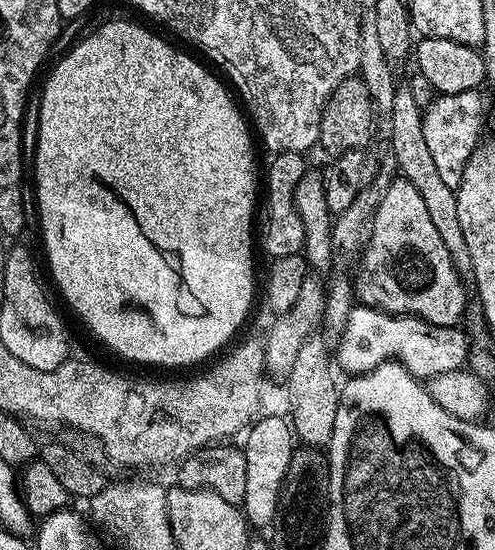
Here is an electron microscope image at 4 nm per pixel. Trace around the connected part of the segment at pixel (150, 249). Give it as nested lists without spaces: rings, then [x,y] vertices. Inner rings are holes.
[[[106,22],[96,27],[87,38],[80,39],[51,68],[42,86],[42,103],[38,106],[38,143],[34,146],[34,186],[38,189],[38,218],[42,221],[46,262],[59,292],[78,313],[79,320],[108,349],[115,350],[130,362],[143,362],[146,366],[194,366],[205,358],[213,359],[213,354],[241,328],[254,302],[256,246],[252,241],[252,223],[256,218],[254,193],[260,190],[259,179],[258,182],[254,179],[255,139],[247,115],[240,109],[235,95],[215,74],[209,74],[192,55],[177,50],[172,43],[145,30],[138,22]]]

